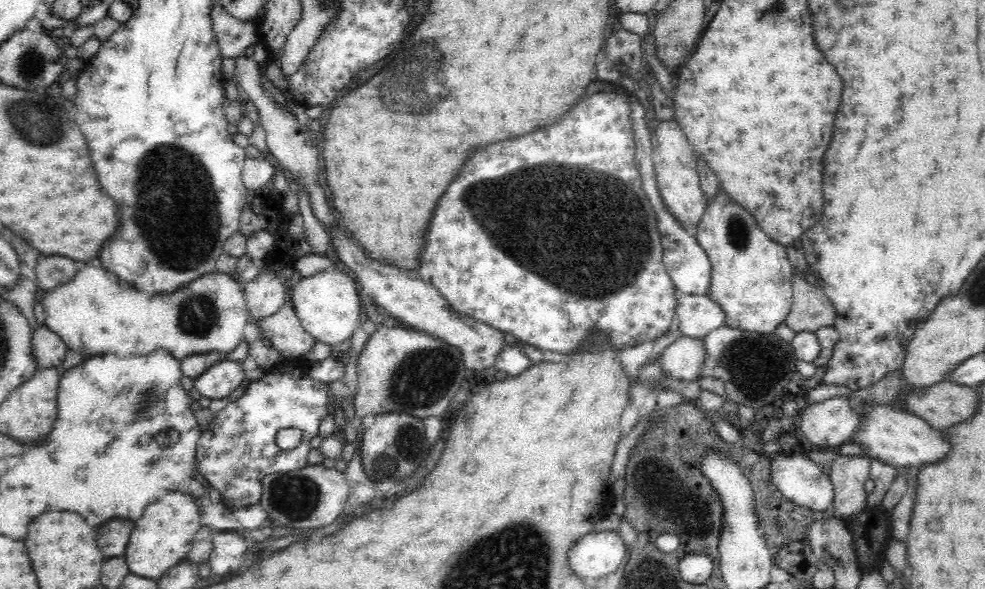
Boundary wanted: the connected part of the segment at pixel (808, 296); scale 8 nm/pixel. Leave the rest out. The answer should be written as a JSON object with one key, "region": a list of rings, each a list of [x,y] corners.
{"region":[[[793,244],[788,245],[786,250],[795,272],[791,280],[793,301],[784,317],[784,324],[796,333],[832,327],[836,322],[834,303],[828,300],[822,285],[815,286],[804,279],[804,270],[809,266],[804,251],[796,249]]]}

